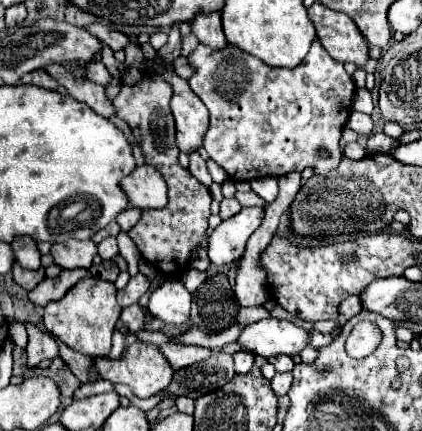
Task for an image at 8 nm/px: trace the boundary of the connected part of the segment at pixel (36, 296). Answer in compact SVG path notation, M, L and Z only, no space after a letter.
M71 269L71 271L61 271L59 277L55 279L43 279L33 291L29 291L29 299L35 305L47 305L49 301L61 299L77 281L91 277L89 269Z

